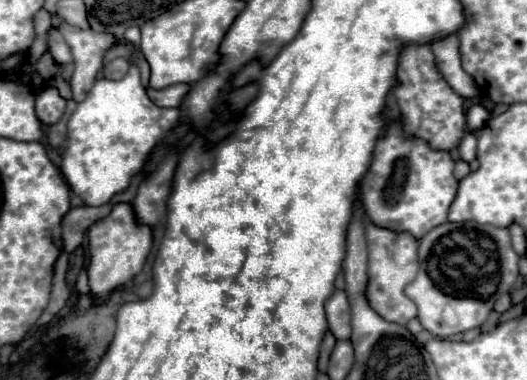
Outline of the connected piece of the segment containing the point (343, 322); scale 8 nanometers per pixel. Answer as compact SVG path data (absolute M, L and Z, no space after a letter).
M335 291L325 303L329 331L339 341L347 341L351 335L351 307L345 291Z

